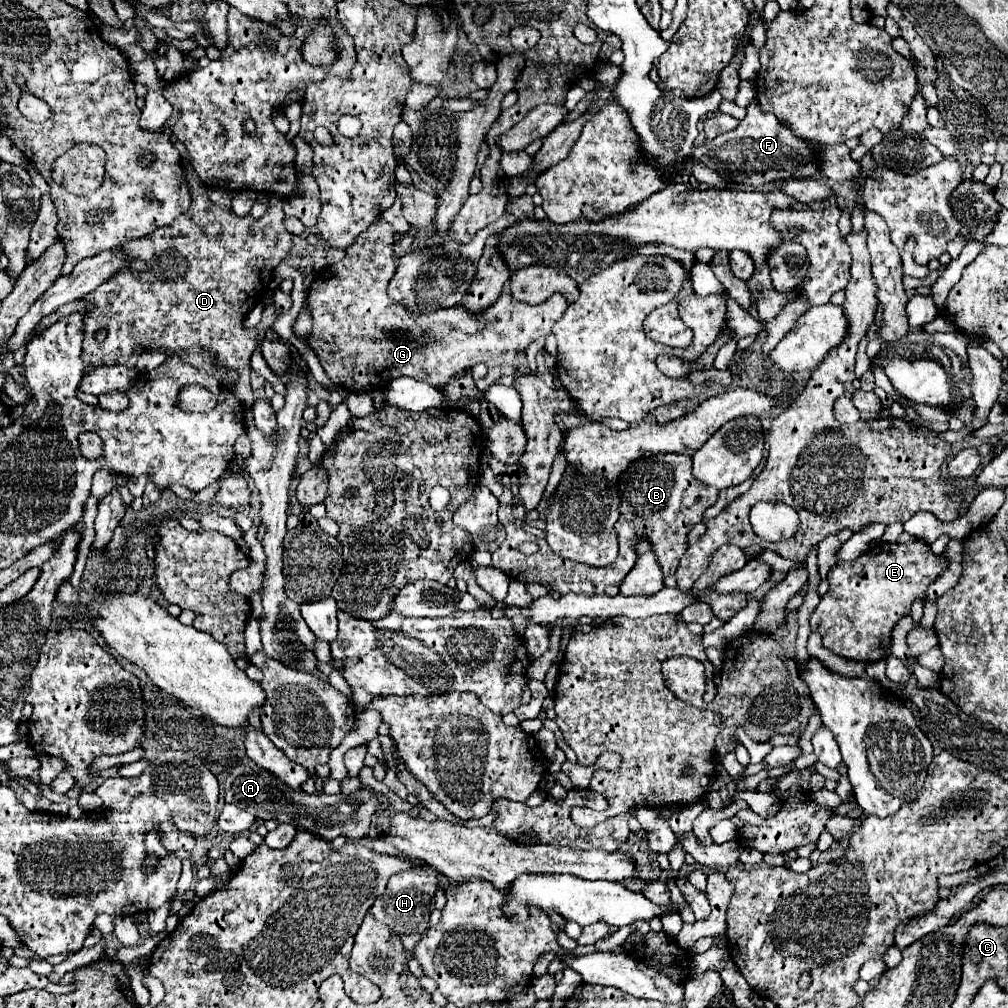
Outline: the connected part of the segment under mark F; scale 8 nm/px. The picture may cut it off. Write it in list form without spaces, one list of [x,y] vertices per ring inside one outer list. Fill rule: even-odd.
[[[753,99],[747,105],[747,117],[737,125],[737,129],[695,147],[693,159],[705,163],[709,169],[733,179],[735,183],[747,183],[749,187],[757,189],[761,185],[785,181],[789,177],[815,177],[821,171],[817,157],[819,147],[821,143],[805,141],[791,133],[789,125],[765,113]],[[801,157],[805,157],[805,165],[799,165]]]

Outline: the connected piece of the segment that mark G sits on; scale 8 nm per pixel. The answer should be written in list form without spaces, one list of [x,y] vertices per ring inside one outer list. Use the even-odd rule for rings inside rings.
[[[379,217],[357,241],[345,249],[345,257],[339,263],[333,263],[319,279],[313,281],[309,291],[309,307],[313,313],[313,331],[309,345],[315,351],[315,355],[321,361],[321,367],[325,369],[327,377],[341,385],[343,389],[349,389],[351,393],[363,391],[367,385],[381,387],[389,383],[393,377],[409,375],[417,381],[425,381],[433,387],[443,387],[453,373],[467,371],[477,363],[487,363],[489,359],[497,357],[501,351],[519,351],[527,349],[527,345],[535,339],[547,337],[551,333],[551,327],[563,317],[565,309],[569,307],[569,301],[561,297],[561,293],[551,295],[545,303],[539,305],[525,305],[517,301],[513,295],[501,295],[493,307],[487,309],[487,313],[481,315],[469,315],[465,309],[439,309],[433,313],[421,313],[413,315],[405,311],[399,303],[391,301],[387,295],[387,285],[391,277],[395,275],[395,255],[393,255],[393,243],[395,233],[391,225]]]

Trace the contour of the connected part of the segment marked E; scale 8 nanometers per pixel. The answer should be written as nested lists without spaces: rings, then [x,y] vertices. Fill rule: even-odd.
[[[913,541],[907,545],[881,543],[877,547],[871,547],[869,551],[859,555],[855,561],[839,563],[829,571],[829,591],[821,597],[821,603],[815,607],[809,619],[811,629],[823,637],[823,647],[835,655],[855,659],[855,661],[865,661],[865,663],[885,659],[889,655],[891,631],[895,623],[911,611],[911,603],[915,599],[925,597],[929,583],[937,579],[943,567],[945,567],[945,559],[933,555],[929,543],[925,541]]]

